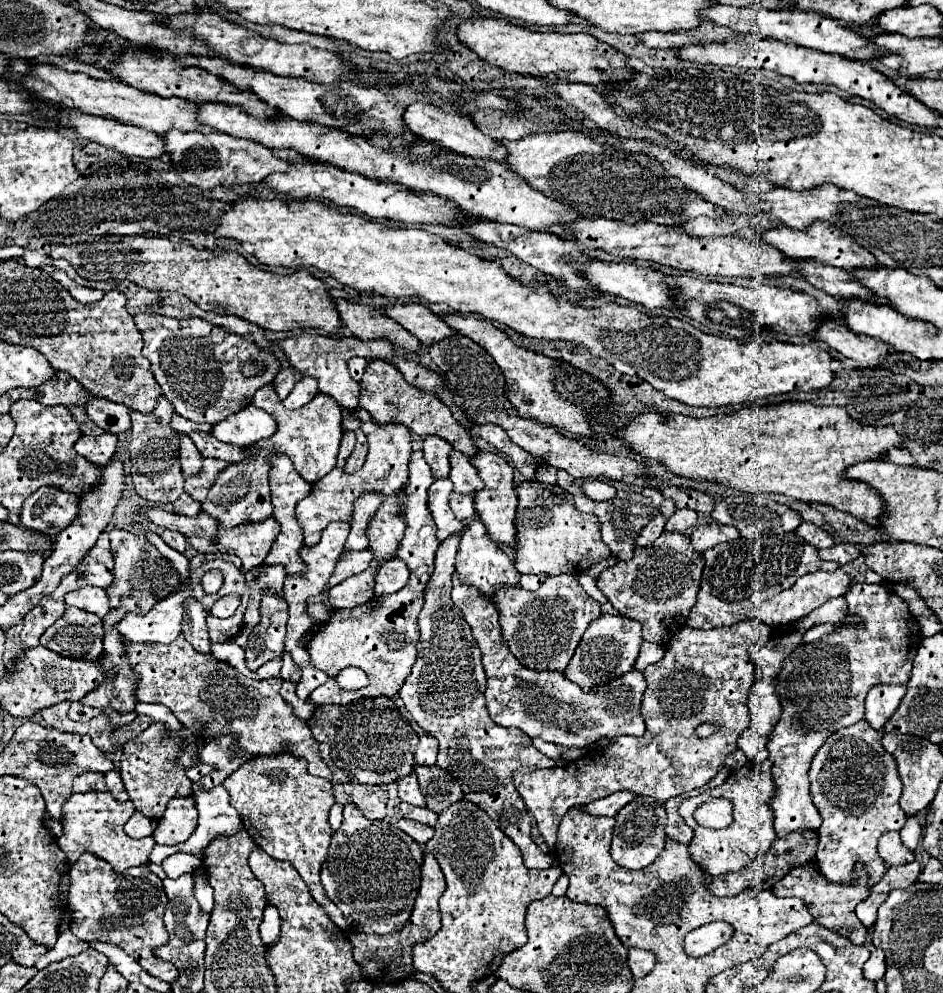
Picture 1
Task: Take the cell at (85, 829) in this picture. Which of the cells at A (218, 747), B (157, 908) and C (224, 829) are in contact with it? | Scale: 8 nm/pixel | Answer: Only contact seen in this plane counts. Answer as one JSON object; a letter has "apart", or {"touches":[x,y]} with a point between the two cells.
{"A":"apart","B":{"touches":[106,862]},"C":{"touches":[151,852]}}

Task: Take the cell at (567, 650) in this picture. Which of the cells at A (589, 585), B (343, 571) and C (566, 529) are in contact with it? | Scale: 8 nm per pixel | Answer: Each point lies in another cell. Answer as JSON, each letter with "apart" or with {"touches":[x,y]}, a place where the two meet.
{"A":{"touches":[586,591]},"B":"apart","C":{"touches":[564,573]}}

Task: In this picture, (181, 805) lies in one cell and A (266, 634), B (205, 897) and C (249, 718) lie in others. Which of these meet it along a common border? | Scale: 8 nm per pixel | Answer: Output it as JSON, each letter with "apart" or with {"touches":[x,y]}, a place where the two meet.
{"A":"apart","B":"apart","C":"apart"}

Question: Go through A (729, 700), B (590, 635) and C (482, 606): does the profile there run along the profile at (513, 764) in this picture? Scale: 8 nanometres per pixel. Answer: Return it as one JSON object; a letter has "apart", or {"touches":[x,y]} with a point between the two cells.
{"A":{"touches":[516,787]},"B":"apart","C":{"touches":[482,664]}}

